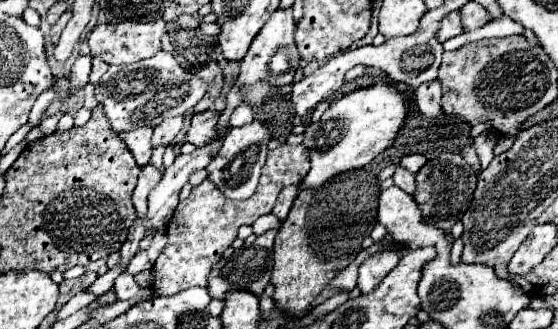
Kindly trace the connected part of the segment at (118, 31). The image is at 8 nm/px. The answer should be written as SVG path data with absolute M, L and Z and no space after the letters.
M152 20L152 22L120 22L120 24L100 24L96 26L90 36L88 44L92 50L92 56L102 58L108 64L134 64L144 58L152 58L160 52L160 40L166 22L164 20Z

